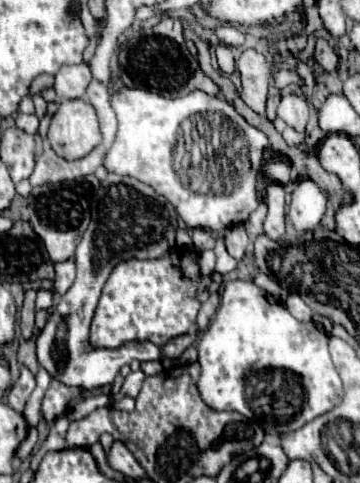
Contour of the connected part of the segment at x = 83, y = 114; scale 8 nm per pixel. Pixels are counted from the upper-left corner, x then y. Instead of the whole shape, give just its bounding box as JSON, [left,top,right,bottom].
[49,99,101,159]

